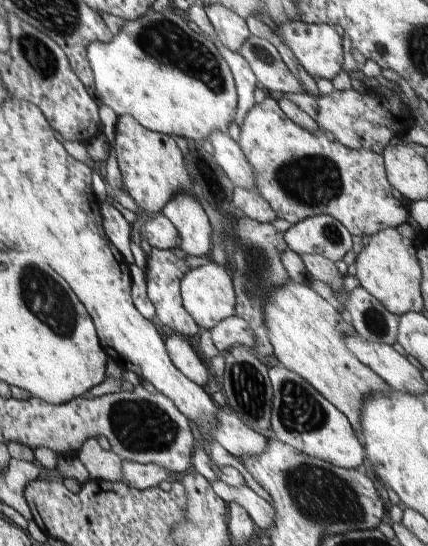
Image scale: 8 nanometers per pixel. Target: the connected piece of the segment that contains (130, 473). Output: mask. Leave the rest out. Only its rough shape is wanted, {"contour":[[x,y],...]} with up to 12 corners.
{"contour":[[123,460],[119,482],[139,490],[178,476],[161,465]]}

